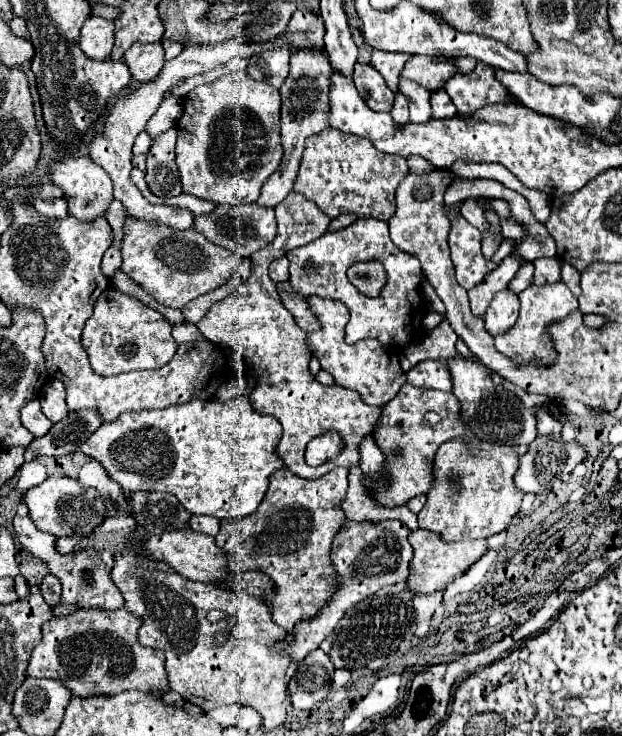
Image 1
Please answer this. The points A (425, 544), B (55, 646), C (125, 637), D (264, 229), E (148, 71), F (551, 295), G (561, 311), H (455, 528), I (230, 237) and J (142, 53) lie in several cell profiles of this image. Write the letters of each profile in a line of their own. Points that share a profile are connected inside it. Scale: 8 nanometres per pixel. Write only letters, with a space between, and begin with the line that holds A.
A
B C
D I
E J
F G
H

